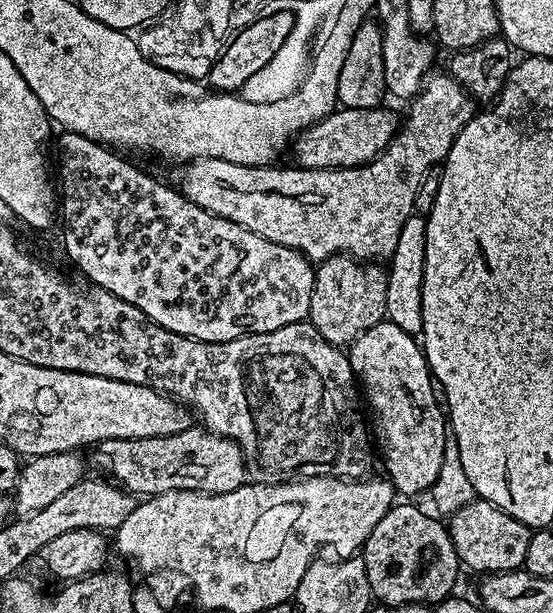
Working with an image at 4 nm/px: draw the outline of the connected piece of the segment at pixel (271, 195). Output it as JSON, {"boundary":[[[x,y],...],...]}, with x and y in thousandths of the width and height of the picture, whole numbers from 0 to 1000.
{"boundary":[[[776,121],[767,132],[767,140],[759,150],[743,163],[745,176],[738,181],[738,189],[729,189],[727,206],[718,212],[716,222],[702,233],[700,243],[691,248],[682,259],[673,259],[665,266],[656,266],[651,272],[604,272],[599,279],[590,276],[561,276],[559,272],[537,272],[523,269],[523,272],[492,272],[499,269],[458,269],[452,266],[418,266],[407,259],[342,259],[331,268],[333,272],[318,285],[315,294],[316,303],[327,318],[344,326],[351,334],[358,334],[365,341],[373,341],[380,347],[387,347],[398,354],[409,354],[416,361],[423,361],[430,367],[438,367],[445,374],[452,374],[452,380],[467,380],[467,387],[481,387],[481,393],[495,393],[503,400],[517,400],[533,409],[544,409],[559,426],[584,426],[599,416],[613,416],[617,413],[637,418],[638,423],[653,426],[702,426],[709,421],[714,401],[720,396],[720,383],[727,377],[727,370],[734,365],[736,357],[752,344],[750,323],[756,316],[758,303],[763,302],[765,292],[772,289],[781,276],[797,271],[803,259],[814,250],[814,237],[821,237],[821,223],[828,223],[828,217],[835,217],[835,210],[843,210],[843,204],[864,184],[863,163],[854,160],[850,150],[830,135],[826,129],[817,127],[816,121],[803,122]]]}

